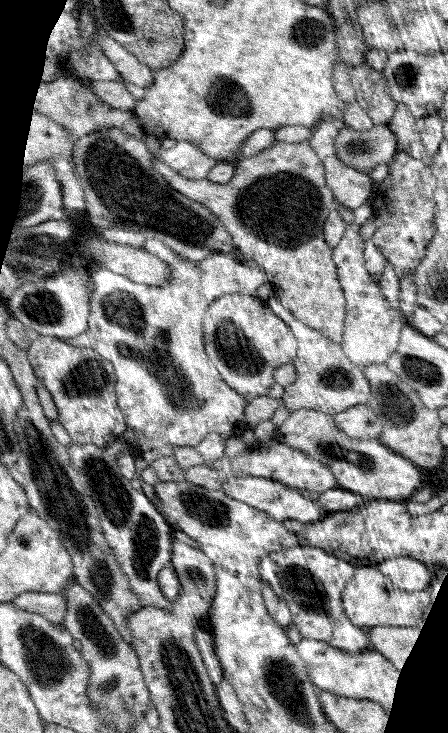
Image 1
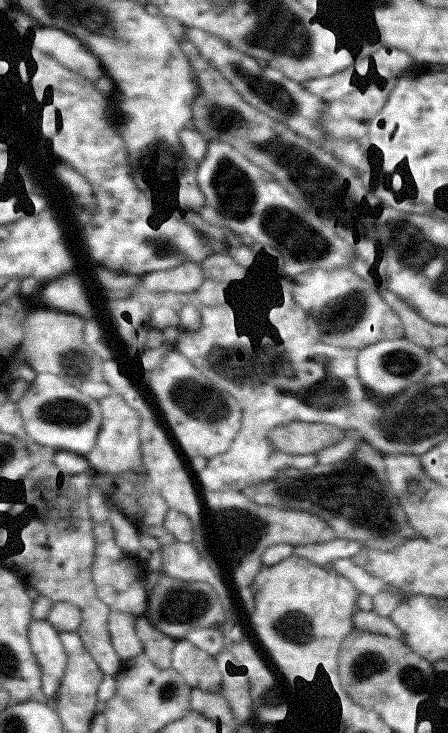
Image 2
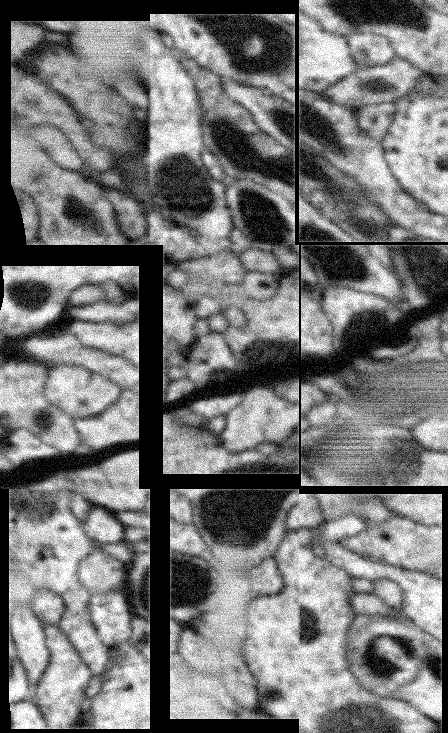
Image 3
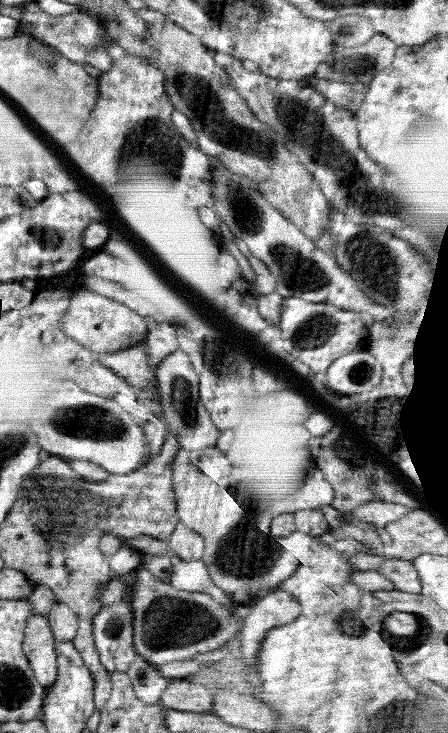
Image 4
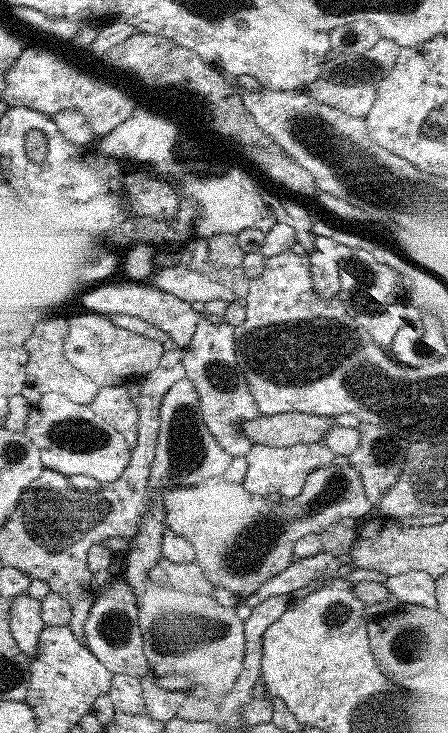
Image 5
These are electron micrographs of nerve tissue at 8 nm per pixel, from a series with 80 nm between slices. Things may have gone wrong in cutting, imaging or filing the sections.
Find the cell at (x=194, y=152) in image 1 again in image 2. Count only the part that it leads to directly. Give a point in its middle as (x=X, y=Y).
(x=337, y=550)

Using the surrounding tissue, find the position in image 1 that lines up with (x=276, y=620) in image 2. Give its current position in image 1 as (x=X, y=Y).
(x=239, y=108)

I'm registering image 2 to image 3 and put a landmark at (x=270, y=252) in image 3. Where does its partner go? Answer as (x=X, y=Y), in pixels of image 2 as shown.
(x=226, y=257)

